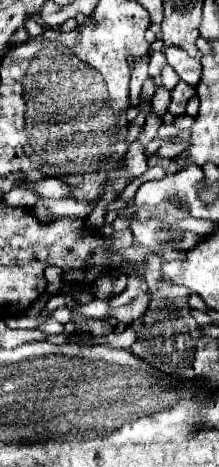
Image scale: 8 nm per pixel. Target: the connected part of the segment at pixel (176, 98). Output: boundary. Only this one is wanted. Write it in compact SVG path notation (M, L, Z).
M179 81L177 87L171 91L171 105L169 105L169 113L171 115L183 115L185 113L185 105L187 101L195 95L195 87L191 87L185 81Z

